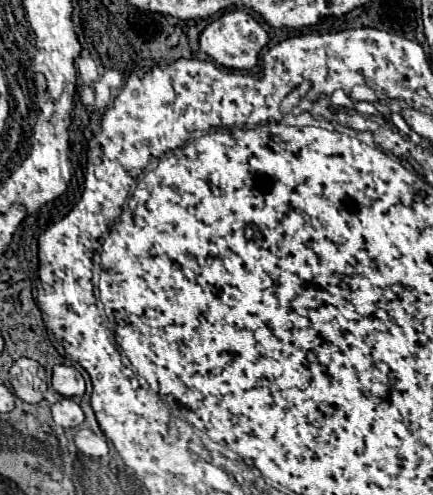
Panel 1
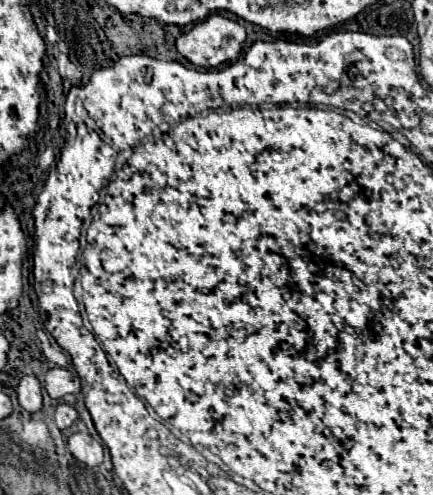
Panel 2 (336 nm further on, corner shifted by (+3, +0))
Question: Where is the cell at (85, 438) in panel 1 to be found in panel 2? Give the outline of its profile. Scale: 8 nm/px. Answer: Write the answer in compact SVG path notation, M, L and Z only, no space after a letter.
M80 432L72 434L68 438L68 450L78 462L90 468L102 464L102 444L96 442L90 434L80 434Z

